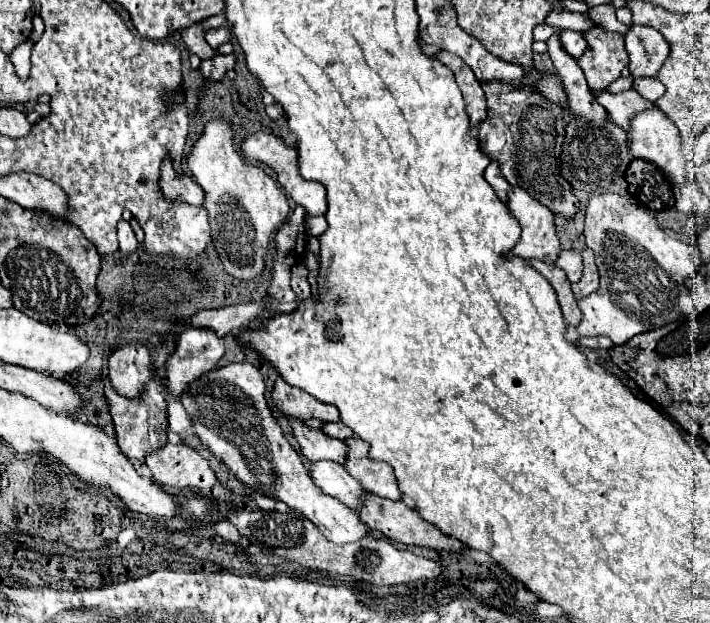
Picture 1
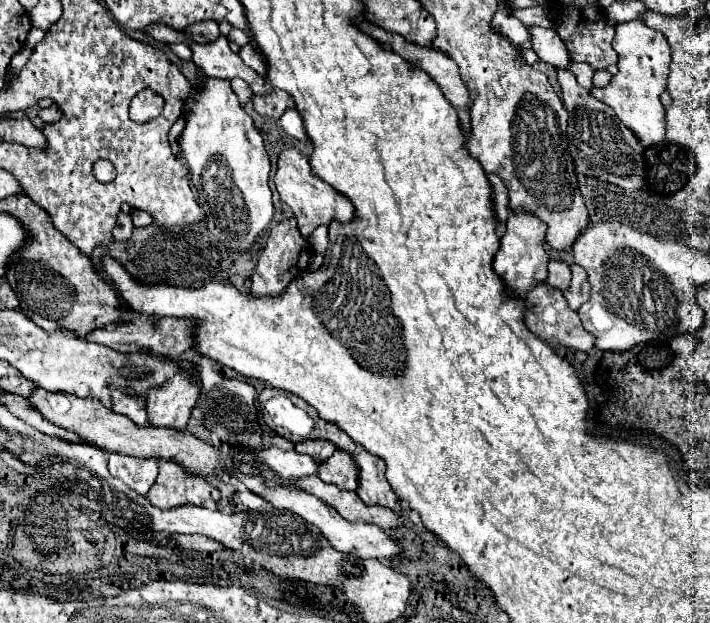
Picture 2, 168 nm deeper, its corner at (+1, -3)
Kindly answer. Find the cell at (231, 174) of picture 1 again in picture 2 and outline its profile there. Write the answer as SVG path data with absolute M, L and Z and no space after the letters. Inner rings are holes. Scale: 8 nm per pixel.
M205 78L203 90L193 92L189 102L185 104L185 114L187 114L187 126L179 140L181 158L187 162L191 170L191 182L199 192L199 202L207 216L207 228L219 242L225 242L229 250L247 252L261 236L261 232L269 226L275 214L273 194L269 188L271 164L263 148L263 138L255 128L251 116L239 104L235 92L231 90L229 80Z

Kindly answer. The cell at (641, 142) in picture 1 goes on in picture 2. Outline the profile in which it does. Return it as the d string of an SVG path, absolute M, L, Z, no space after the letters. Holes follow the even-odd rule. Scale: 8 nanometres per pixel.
M631 20L615 26L613 48L619 54L619 74L613 76L607 88L595 88L591 94L615 110L617 118L635 132L641 146L651 148L663 144L667 140L667 122L659 94L667 88L667 74L671 62L671 48L665 36L645 26L641 20Z

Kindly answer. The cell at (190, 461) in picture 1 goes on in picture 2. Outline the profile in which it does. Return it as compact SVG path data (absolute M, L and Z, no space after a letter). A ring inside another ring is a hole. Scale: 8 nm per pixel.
M173 460L159 462L159 476L149 488L149 502L157 508L173 508L181 504L205 504L209 498L217 502L219 492L199 474L189 474Z

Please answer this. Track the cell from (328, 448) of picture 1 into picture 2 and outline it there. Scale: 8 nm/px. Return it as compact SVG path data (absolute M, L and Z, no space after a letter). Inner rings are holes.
M335 452L327 460L319 464L319 478L323 482L335 484L341 490L355 490L357 488L357 466L347 452Z

